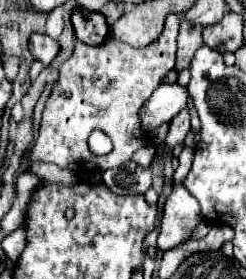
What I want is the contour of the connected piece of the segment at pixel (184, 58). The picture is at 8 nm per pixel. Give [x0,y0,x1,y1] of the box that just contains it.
[173,23,203,73]

